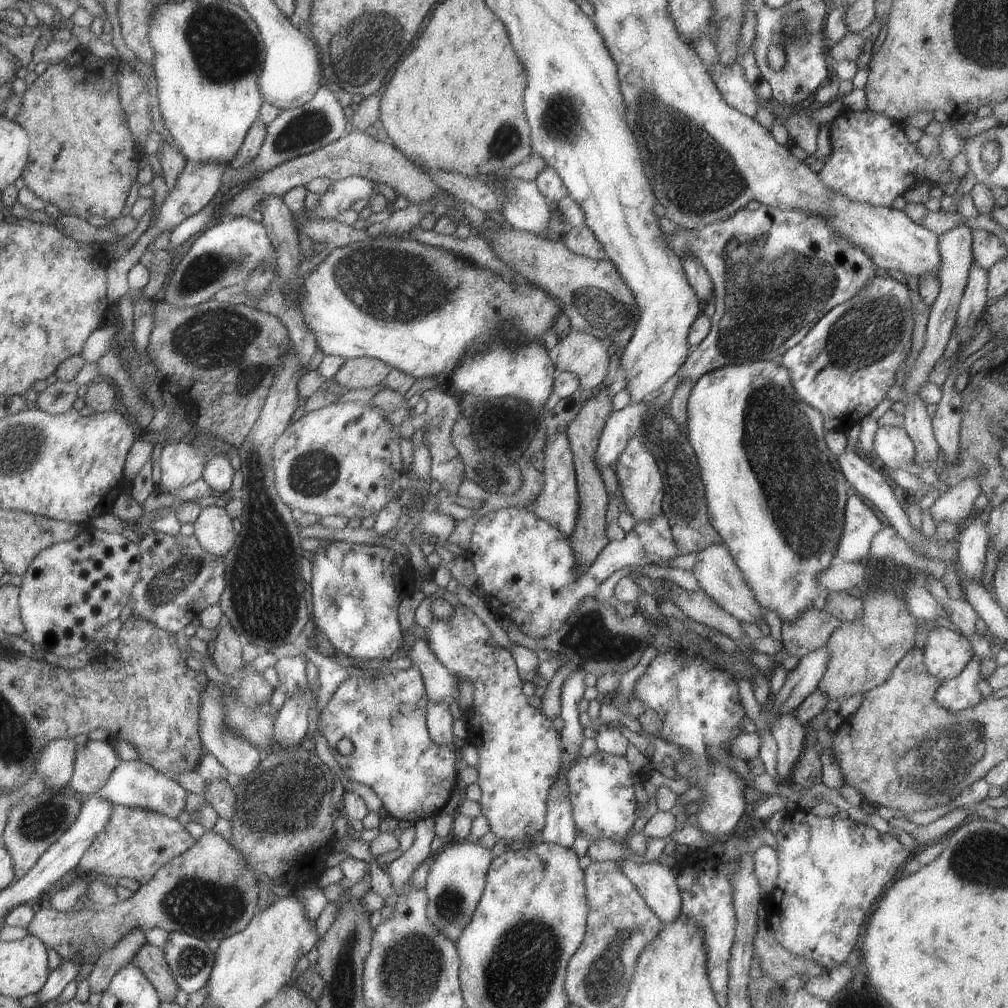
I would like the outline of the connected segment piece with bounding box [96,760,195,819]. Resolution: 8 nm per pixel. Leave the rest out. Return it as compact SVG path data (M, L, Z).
M121 761L116 770L110 774L108 782L96 792L96 797L112 800L116 805L126 805L132 808L154 810L158 814L177 819L184 810L190 810L195 801L187 790L175 780L166 778L162 772L152 768L146 762Z

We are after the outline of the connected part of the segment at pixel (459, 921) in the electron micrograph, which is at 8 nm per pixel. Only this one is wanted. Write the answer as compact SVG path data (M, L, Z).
M479 842L445 844L436 856L434 866L430 868L426 883L426 914L430 924L434 924L446 938L454 944L460 940L460 934L470 924L470 920L478 908L487 883L488 868L492 862L490 848L485 848Z

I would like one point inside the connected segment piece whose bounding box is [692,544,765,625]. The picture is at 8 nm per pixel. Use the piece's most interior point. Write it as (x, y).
(717, 573)

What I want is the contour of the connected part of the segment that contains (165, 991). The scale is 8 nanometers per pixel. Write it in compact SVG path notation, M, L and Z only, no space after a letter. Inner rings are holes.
M147 942L134 955L133 962L154 985L162 1002L174 1002L180 988L170 972L164 949Z

